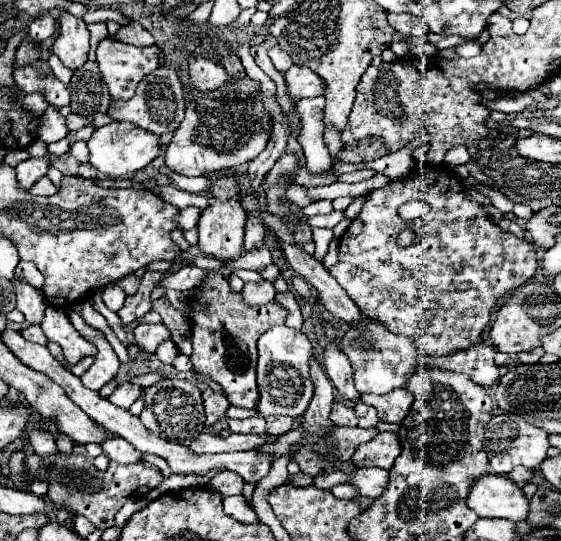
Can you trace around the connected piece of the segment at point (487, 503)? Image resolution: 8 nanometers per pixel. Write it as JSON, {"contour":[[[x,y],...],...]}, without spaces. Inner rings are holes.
{"contour":[[[497,474],[481,476],[471,488],[467,504],[477,516],[483,518],[523,522],[529,514],[529,500],[523,490],[509,478]]]}

